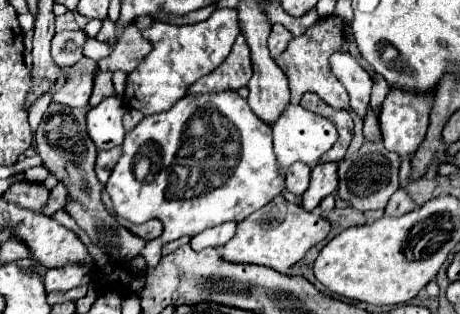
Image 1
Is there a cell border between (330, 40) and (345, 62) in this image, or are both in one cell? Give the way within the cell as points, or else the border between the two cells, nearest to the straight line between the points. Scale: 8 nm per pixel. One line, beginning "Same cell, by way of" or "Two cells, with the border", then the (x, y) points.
Two cells, with the border (349, 52), (334, 52), (329, 57), (329, 63), (333, 75), (339, 79), (349, 94), (350, 107)

